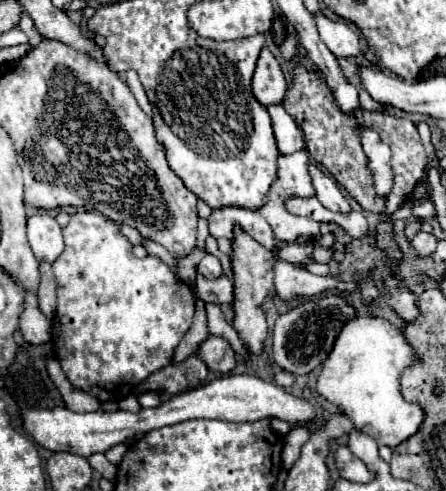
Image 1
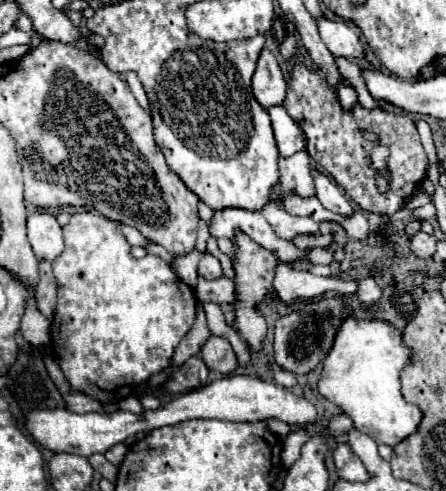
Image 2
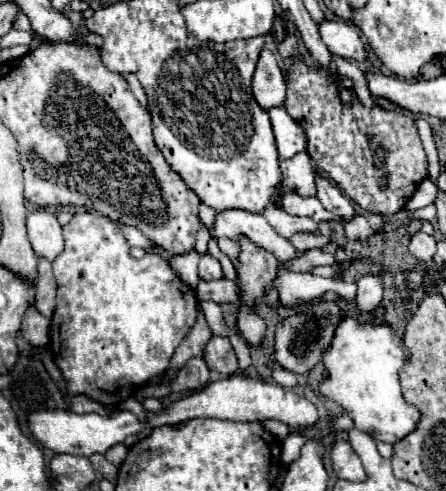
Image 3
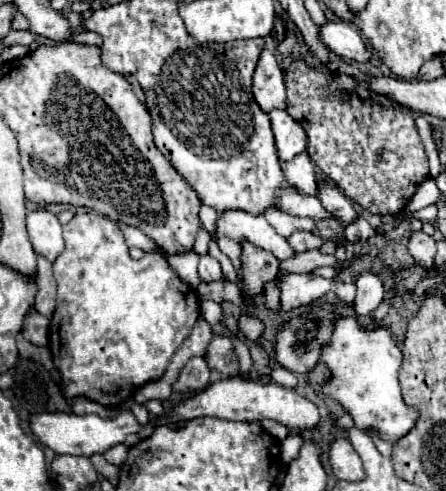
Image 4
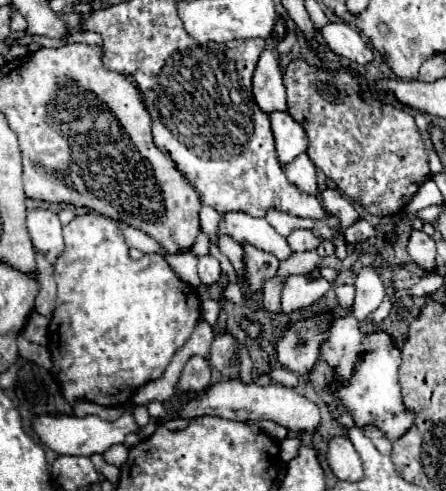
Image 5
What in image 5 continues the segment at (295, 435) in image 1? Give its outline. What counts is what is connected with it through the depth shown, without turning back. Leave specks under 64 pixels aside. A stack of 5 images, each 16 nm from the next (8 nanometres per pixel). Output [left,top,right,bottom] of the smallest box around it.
[280,438,300,462]

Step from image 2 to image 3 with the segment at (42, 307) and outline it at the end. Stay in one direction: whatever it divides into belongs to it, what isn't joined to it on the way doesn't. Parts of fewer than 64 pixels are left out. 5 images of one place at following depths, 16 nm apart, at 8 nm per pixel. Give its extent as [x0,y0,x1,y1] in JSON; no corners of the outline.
[36,258,56,318]

